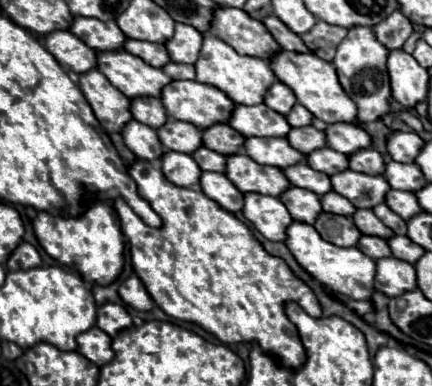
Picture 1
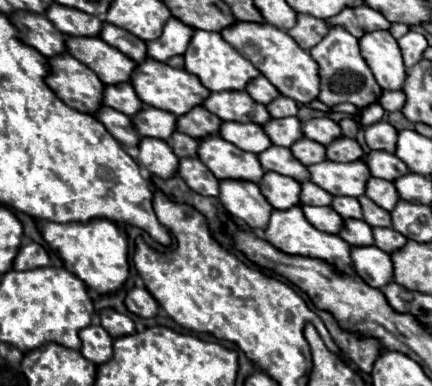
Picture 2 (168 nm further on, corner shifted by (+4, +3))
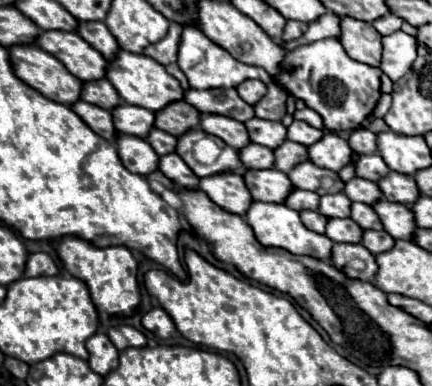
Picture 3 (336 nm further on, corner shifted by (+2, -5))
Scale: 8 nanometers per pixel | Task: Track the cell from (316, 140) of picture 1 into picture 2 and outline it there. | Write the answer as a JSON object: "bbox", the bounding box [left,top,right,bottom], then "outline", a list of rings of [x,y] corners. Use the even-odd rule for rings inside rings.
{"bbox":[262,116,302,148],"outline":[[[288,116],[288,118],[272,118],[268,120],[268,124],[262,126],[266,136],[272,140],[272,144],[276,146],[286,146],[290,148],[298,138],[302,138],[302,124],[296,116]]]}

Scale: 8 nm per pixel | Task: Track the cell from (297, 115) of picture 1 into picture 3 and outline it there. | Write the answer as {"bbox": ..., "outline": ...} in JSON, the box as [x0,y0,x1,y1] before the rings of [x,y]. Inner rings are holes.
{"bbox":[254,82,286,122],"outline":[[[276,82],[268,86],[268,94],[254,106],[258,118],[280,122],[286,116],[286,90],[280,88]]]}

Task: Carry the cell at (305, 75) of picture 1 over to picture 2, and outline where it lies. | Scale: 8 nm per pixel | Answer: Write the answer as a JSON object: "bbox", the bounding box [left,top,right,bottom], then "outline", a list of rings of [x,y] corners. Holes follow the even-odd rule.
{"bbox":[220,20,320,104],"outline":[[[236,20],[228,28],[224,28],[220,34],[236,52],[240,52],[262,74],[266,74],[266,78],[278,88],[280,94],[296,100],[296,104],[306,104],[306,102],[318,98],[318,88],[320,88],[318,64],[286,32],[278,30],[272,24],[264,24],[264,22],[240,22],[240,20]]]}

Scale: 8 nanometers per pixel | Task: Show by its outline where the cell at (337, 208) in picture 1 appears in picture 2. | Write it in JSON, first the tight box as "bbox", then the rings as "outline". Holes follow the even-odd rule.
{"bbox":[300,182,332,206],"outline":[[[302,182],[302,192],[300,192],[300,204],[312,204],[312,206],[330,206],[332,196],[324,192],[322,188],[316,188],[312,182]]]}

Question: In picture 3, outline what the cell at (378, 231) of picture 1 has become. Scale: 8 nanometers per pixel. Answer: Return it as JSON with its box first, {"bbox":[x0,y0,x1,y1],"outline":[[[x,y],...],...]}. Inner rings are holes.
{"bbox":[318,194,350,218],"outline":[[[334,194],[334,196],[322,196],[318,212],[328,218],[350,218],[350,198],[346,194]]]}

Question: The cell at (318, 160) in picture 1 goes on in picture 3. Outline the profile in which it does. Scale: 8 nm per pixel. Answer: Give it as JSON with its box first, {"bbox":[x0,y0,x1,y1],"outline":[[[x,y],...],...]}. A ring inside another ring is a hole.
{"bbox":[274,140,308,174],"outline":[[[286,140],[284,144],[280,144],[276,150],[274,150],[274,156],[276,156],[276,168],[284,174],[288,174],[294,166],[302,164],[308,160],[308,148],[298,144],[298,142],[290,142]]]}

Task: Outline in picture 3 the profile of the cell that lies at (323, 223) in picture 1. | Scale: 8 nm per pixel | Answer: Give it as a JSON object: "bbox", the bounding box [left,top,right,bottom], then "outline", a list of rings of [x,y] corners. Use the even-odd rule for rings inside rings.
{"bbox":[300,210,328,234],"outline":[[[302,210],[300,212],[300,218],[304,222],[304,226],[312,232],[318,232],[318,234],[324,234],[326,232],[326,222],[328,218],[322,216],[320,212],[312,212],[312,210]]]}

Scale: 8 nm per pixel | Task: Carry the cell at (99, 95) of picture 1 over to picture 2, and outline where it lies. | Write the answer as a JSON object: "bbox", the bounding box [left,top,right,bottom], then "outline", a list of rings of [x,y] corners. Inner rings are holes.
{"bbox":[46,52,104,114],"outline":[[[68,52],[46,60],[52,68],[48,86],[56,92],[56,96],[60,96],[60,100],[64,100],[64,104],[84,114],[94,114],[102,106],[104,84],[88,66],[72,58]]]}

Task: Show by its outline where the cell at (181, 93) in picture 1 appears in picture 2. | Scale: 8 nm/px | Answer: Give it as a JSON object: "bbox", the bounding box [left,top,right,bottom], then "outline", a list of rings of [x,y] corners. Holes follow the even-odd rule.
{"bbox":[130,58,210,116],"outline":[[[146,58],[144,62],[136,64],[136,68],[134,68],[134,72],[132,72],[130,84],[136,88],[136,96],[140,96],[140,100],[142,100],[146,106],[154,106],[154,108],[172,112],[172,114],[176,114],[176,116],[182,116],[182,114],[190,112],[194,106],[202,104],[204,98],[210,94],[210,90],[204,88],[204,86],[200,84],[200,80],[198,80],[196,76],[192,76],[190,72],[172,68],[172,66],[164,64],[164,62],[152,60],[152,58]]]}

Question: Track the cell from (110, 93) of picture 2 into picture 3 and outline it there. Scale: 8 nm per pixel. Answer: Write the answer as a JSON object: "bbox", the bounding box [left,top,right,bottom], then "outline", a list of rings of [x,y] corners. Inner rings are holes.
{"bbox":[82,78,122,110],"outline":[[[104,78],[104,80],[96,80],[96,82],[84,82],[86,84],[86,92],[82,92],[82,100],[96,104],[104,110],[114,110],[122,104],[122,98],[118,96],[116,88]]]}

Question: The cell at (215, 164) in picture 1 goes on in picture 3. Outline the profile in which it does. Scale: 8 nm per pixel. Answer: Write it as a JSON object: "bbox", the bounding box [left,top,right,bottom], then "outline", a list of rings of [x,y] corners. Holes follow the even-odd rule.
{"bbox":[146,128,178,156],"outline":[[[154,128],[154,132],[150,132],[150,136],[146,138],[146,142],[152,144],[152,148],[160,154],[160,156],[166,156],[166,154],[174,154],[176,152],[176,144],[178,144],[178,138],[168,134],[168,132],[162,132],[158,128]]]}

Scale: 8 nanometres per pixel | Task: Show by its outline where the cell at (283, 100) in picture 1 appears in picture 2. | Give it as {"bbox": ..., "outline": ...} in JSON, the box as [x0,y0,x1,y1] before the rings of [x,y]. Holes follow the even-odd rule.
{"bbox":[246,76,278,104],"outline":[[[258,76],[256,80],[250,80],[248,82],[248,88],[246,88],[246,92],[256,100],[256,102],[260,102],[260,104],[268,104],[268,102],[272,102],[276,96],[278,96],[278,90],[266,80],[266,76]]]}

